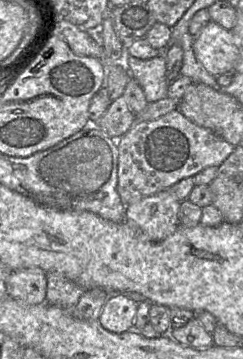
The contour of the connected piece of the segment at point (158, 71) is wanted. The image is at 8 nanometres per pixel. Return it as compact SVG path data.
M129 54L128 72L141 86L148 103L168 98L170 84L166 79L165 56L140 60Z

